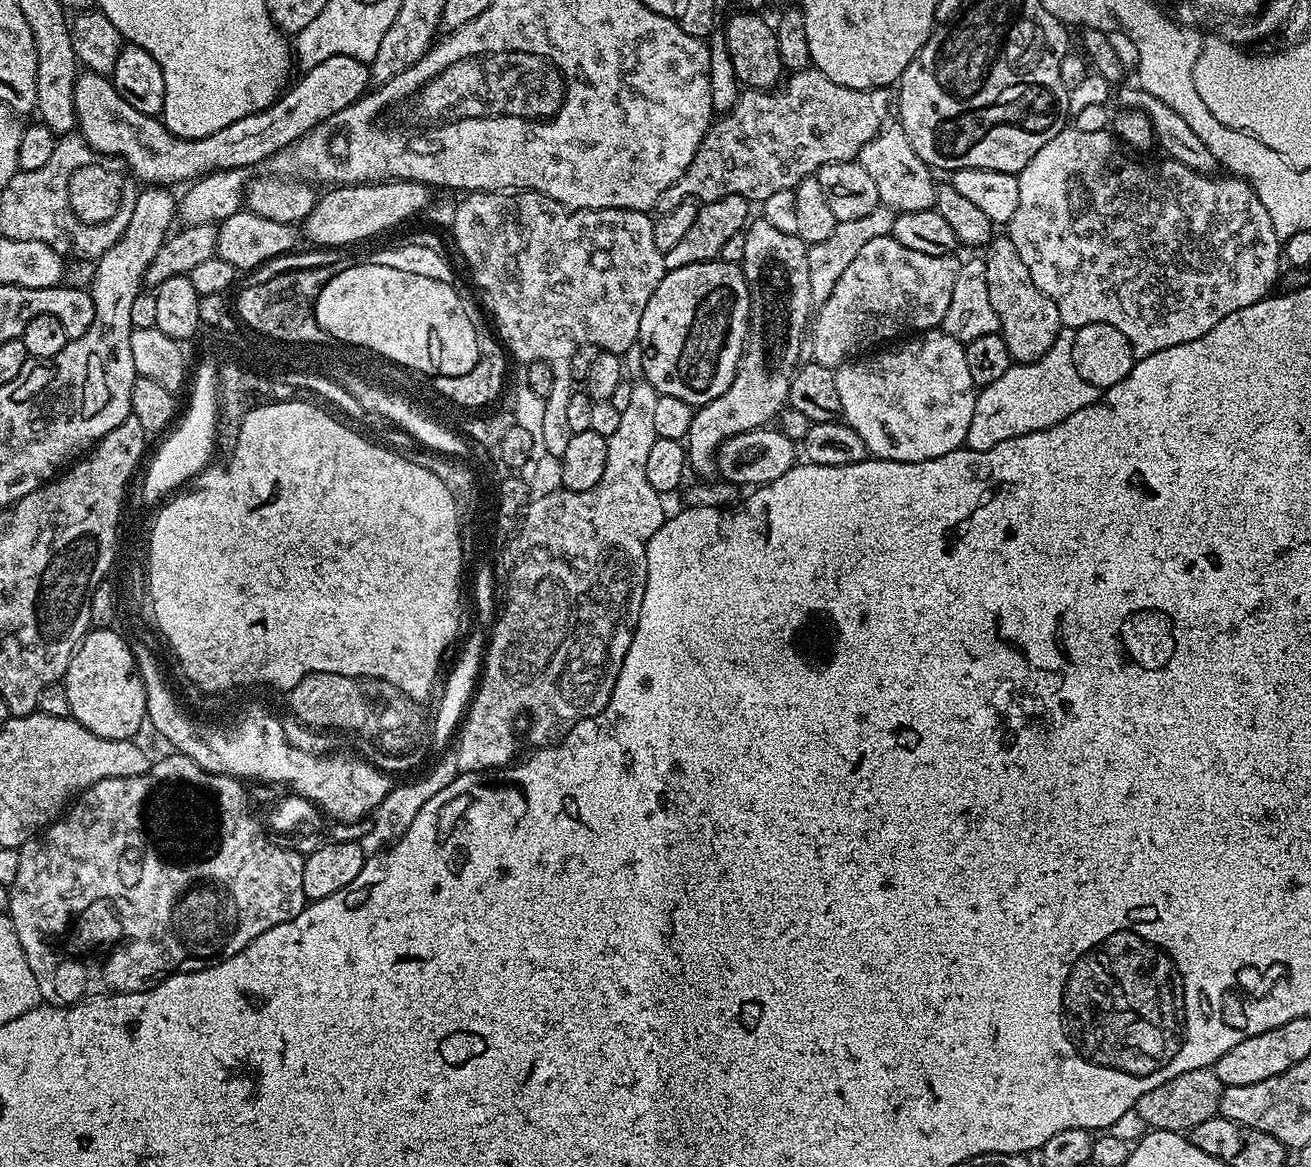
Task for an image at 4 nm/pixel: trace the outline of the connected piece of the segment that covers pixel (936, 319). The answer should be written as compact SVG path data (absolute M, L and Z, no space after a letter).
M891 235L866 243L838 278L830 298L819 305L811 321L812 360L835 369L845 363L846 358L859 357L880 346L875 344L883 340L895 341L899 332L919 334L939 329L946 318L954 282L958 278L961 261L956 259L955 255L935 256L906 250L906 246Z

